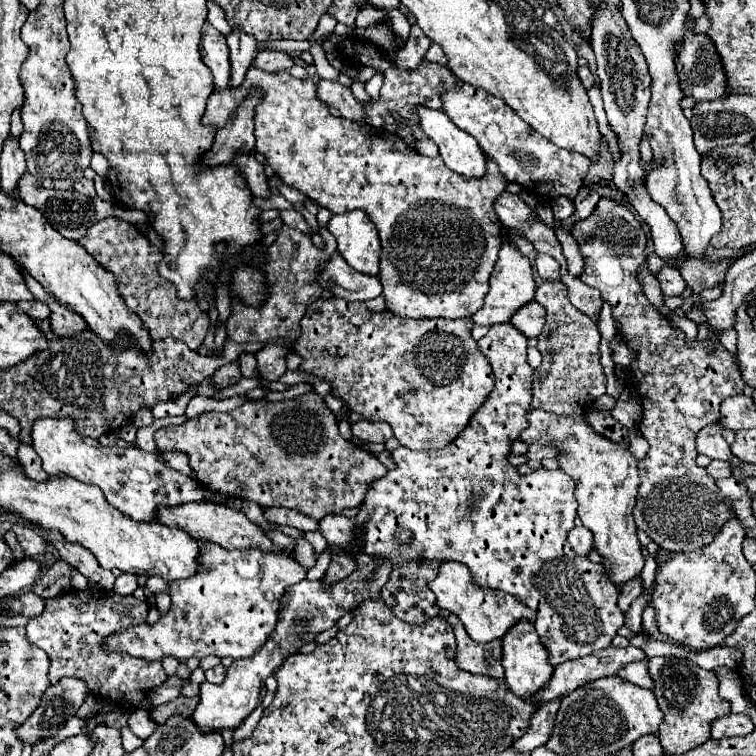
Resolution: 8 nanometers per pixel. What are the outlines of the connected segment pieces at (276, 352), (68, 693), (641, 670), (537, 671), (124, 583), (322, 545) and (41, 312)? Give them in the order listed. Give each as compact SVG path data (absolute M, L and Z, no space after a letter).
M283 343L263 345L263 349L259 349L255 353L257 369L259 369L261 377L265 377L267 381L277 381L287 371L287 367L285 367L287 353L289 353L289 347Z
M63 677L43 693L35 713L15 729L21 741L35 743L53 737L89 697L87 683L77 677Z
M639 661L639 663L625 665L623 669L619 669L617 677L621 677L623 681L629 681L629 683L633 683L633 685L639 685L639 687L653 689L653 681L651 681L651 677L649 677L647 663L645 663L645 661Z
M519 621L519 625L513 625L505 637L503 637L503 669L505 669L505 681L509 689L523 697L531 699L535 691L539 691L553 675L553 667L549 663L549 653L545 645L539 641L539 635L535 633L535 627L531 621Z
M123 573L121 577L115 579L113 591L119 593L119 595L129 595L129 593L133 593L137 587L139 587L139 585L137 585L137 577L135 577L135 575L129 575L129 573Z
M309 531L309 533L305 533L305 539L313 545L315 553L321 553L321 551L327 549L327 541L325 541L325 537L323 537L319 531Z
M17 301L15 303L21 311L25 311L31 319L35 319L35 321L39 321L39 319L47 319L49 317L49 307L47 305L43 305L41 301Z

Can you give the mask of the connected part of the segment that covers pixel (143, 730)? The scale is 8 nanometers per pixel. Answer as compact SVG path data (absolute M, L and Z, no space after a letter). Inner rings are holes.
M137 709L129 715L127 724L131 727L131 731L141 739L147 739L157 724L149 719L149 711L147 709Z

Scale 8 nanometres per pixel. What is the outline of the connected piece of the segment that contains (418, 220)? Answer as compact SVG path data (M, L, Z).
M251 67L243 79L243 83L237 89L225 89L225 91L215 91L209 97L207 109L203 113L203 125L211 125L221 129L221 125L227 125L227 121L233 119L235 109L245 101L245 97L253 91L259 89L263 93L261 103L255 107L255 151L261 153L265 157L265 161L269 163L269 167L275 171L275 175L289 187L295 187L299 191L303 191L309 199L317 201L321 207L331 209L333 213L347 213L353 209L363 209L369 219L375 223L377 231L379 231L379 239L381 239L381 271L379 271L379 279L383 285L383 297L385 297L385 305L387 311L399 315L399 317L409 317L409 319L435 319L435 317L445 317L445 319L461 319L461 317L471 317L473 313L477 313L477 309L483 307L483 299L489 293L489 275L495 267L497 261L497 251L501 247L501 223L499 217L493 209L497 197L507 189L507 181L503 181L503 175L499 173L499 165L495 165L495 161L491 161L491 157L485 155L487 161L487 173L483 177L463 177L457 173L451 173L451 169L447 169L443 165L443 159L437 157L425 157L421 155L415 147L407 145L401 137L397 137L395 133L389 133L387 129L375 129L367 123L353 123L353 121L345 121L343 117L335 117L331 115L331 109L319 101L319 97L315 97L315 83L311 79L295 79L289 73L267 73L263 69L255 69Z

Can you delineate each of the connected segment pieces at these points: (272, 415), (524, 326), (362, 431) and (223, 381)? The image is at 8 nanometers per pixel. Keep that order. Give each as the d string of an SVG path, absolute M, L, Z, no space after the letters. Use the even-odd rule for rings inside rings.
M315 391L277 403L265 399L245 399L241 407L229 413L209 411L185 421L183 425L163 427L155 433L155 441L159 451L185 451L197 481L213 491L249 499L261 507L287 507L317 521L341 509L359 507L369 485L387 475L387 467L377 459L377 455L359 449L339 435L337 417Z
M531 301L531 305L523 305L523 309L515 313L515 317L511 317L511 323L527 337L537 337L543 329L545 315L547 311L537 301Z
M367 419L351 423L351 431L361 441L371 441L371 443L385 443L387 439L393 437L393 429L387 423L377 423Z
M233 361L233 363L227 363L223 367L219 367L213 375L213 381L217 387L227 387L227 385L233 385L241 379L241 369L239 369L239 361Z

